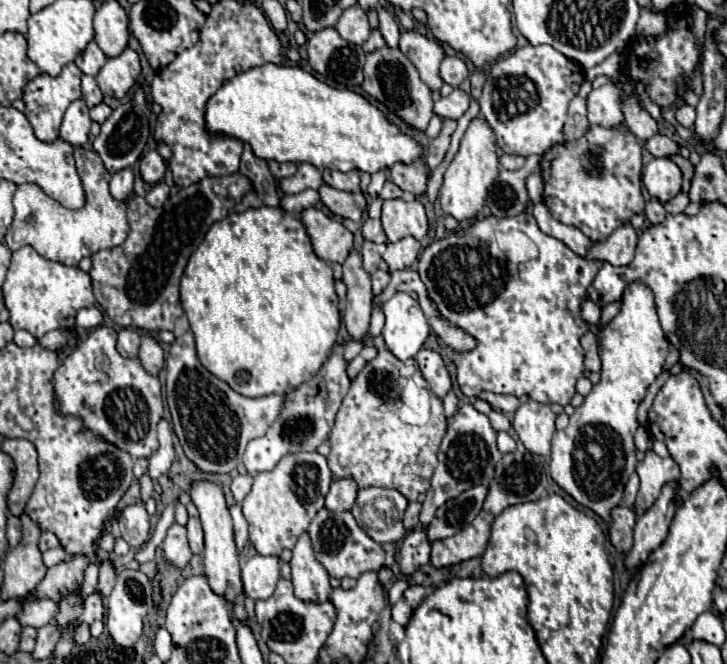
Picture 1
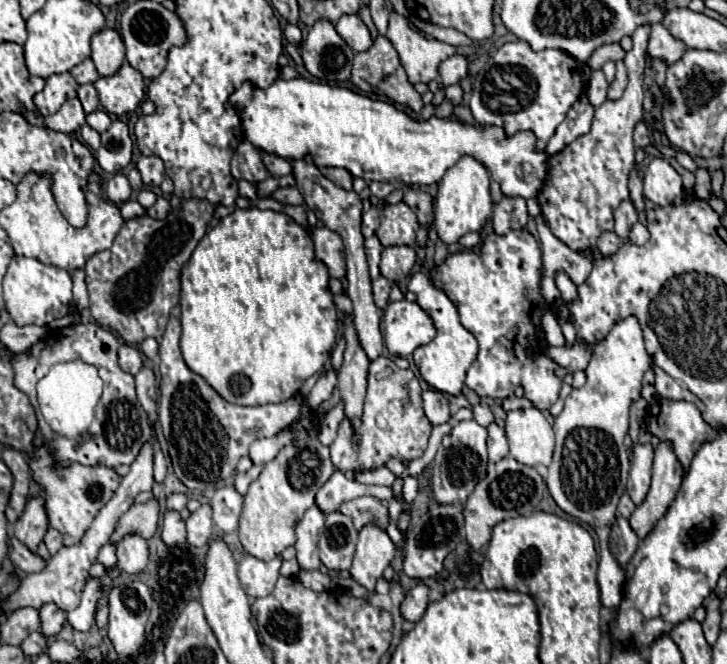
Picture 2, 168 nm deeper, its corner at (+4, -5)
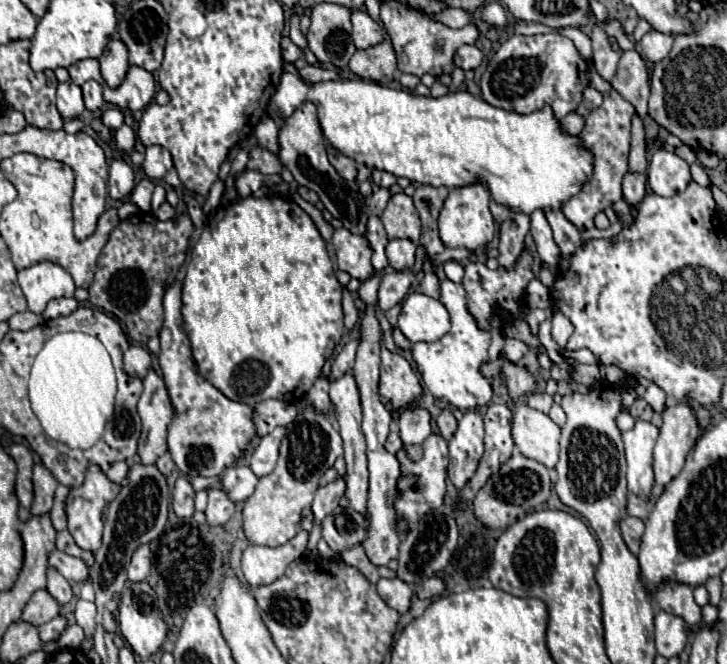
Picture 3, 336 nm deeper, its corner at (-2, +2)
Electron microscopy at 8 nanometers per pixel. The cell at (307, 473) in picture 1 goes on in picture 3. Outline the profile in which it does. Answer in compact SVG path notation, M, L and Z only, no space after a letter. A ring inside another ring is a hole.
M302 399L298 407L296 419L286 425L286 437L280 447L276 469L270 475L260 477L256 491L244 501L244 535L256 545L284 545L302 529L302 513L312 505L318 479L344 453L340 435L332 427L330 417L326 413L318 413L308 399Z

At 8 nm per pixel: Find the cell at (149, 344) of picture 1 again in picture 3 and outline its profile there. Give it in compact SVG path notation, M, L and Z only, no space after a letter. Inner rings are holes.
M150 369L144 377L144 391L138 401L138 413L142 419L138 457L142 463L154 463L162 453L166 453L166 433L174 417L174 407L164 379L158 377L154 369Z

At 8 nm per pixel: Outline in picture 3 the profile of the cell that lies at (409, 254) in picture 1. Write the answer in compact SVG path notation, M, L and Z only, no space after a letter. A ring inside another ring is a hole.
M392 239L386 245L386 255L390 261L390 267L396 271L406 271L414 265L416 245L408 239Z

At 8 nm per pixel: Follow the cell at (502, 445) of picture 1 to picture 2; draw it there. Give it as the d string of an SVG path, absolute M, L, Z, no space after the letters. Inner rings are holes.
M496 424L488 426L488 454L490 454L490 460L500 460L500 458L504 458L508 454L506 434Z

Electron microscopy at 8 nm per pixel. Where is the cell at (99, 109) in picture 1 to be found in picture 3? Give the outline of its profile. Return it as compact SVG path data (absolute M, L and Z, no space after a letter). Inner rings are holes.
M110 107L110 109L106 109L106 111L102 113L102 121L104 121L106 127L118 129L118 127L122 127L122 123L124 123L124 115L122 115L118 109Z

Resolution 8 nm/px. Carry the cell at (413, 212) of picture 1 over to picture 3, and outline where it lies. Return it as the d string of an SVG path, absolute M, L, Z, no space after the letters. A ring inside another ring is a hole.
M396 193L390 197L388 207L382 213L382 223L386 229L388 239L396 239L396 237L406 237L414 243L418 243L420 237L420 217L414 209L412 197L408 197L406 193Z

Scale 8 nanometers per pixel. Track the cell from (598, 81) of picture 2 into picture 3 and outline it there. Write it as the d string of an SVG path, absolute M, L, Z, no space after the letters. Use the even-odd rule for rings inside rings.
M594 23L592 25L590 39L592 39L592 49L594 49L592 61L594 61L596 71L600 73L602 79L612 79L614 73L616 73L616 61L620 57L620 51L614 51L610 47L608 35L604 31L604 23Z

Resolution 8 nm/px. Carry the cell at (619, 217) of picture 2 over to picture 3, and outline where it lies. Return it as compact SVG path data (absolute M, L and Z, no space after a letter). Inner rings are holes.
M628 171L622 179L622 193L624 193L624 201L636 207L644 199L644 193L646 193L646 175Z

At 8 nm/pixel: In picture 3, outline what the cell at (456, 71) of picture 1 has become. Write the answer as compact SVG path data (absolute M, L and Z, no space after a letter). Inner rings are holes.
M462 45L458 51L456 51L456 57L454 57L454 63L458 67L462 67L464 71L468 69L476 69L484 59L484 53L476 47L476 45Z

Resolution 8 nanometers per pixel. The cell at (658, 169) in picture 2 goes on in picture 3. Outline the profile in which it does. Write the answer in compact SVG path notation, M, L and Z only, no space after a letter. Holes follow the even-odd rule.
M656 149L652 153L646 175L650 189L656 195L664 195L664 197L684 191L686 185L692 181L688 163L676 153L670 153L666 149Z

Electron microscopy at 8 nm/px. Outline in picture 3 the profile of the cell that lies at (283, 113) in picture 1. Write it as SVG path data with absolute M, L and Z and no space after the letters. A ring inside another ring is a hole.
M284 71L282 83L270 101L268 111L272 117L276 113L288 117L288 113L292 113L304 101L312 101L318 107L318 119L326 139L354 161L364 163L370 169L384 169L396 177L406 177L414 183L432 187L456 189L482 183L486 185L492 201L508 207L510 211L520 211L526 215L536 209L542 209L544 213L550 209L560 209L582 189L582 185L592 177L594 169L592 153L580 145L578 137L564 131L562 123L554 117L548 105L534 113L522 115L494 107L468 91L454 91L436 99L418 97L402 89L390 89L362 79L306 85L298 75Z

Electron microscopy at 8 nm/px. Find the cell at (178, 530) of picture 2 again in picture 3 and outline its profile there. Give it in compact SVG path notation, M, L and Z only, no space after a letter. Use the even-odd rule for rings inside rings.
M180 475L174 485L172 507L178 517L192 517L194 513L194 489L186 475Z

